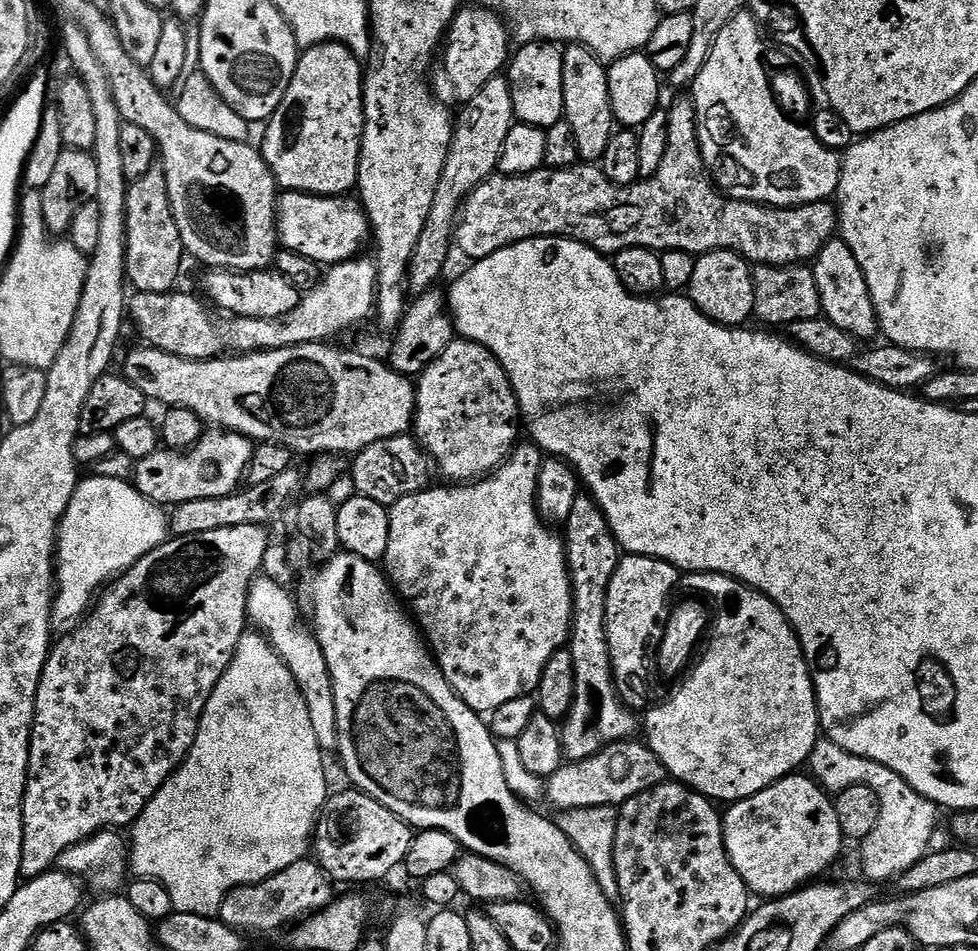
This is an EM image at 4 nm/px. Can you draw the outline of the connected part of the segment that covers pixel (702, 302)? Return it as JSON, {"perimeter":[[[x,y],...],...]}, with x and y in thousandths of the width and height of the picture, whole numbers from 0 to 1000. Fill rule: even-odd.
{"perimeter":[[[722,265],[712,273],[701,310],[715,328],[732,341],[761,343],[771,332],[770,279],[753,265]]]}

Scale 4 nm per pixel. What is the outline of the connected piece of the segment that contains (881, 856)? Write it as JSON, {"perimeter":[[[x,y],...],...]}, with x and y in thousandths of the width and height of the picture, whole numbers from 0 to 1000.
{"perimeter":[[[846,776],[835,778],[832,789],[829,790],[826,808],[844,832],[856,835],[871,825],[881,824],[896,833],[901,856],[893,874],[880,884],[878,891],[882,917],[880,920],[884,926],[898,930],[910,923],[915,924],[949,898],[957,869],[959,848],[939,835],[920,814],[902,802],[894,801],[893,798],[869,793]]]}

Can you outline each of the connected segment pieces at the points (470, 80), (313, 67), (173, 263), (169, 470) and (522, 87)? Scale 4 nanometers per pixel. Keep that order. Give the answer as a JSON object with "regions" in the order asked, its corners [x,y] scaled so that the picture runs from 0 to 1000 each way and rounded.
{"regions":[[[[486,6],[471,7],[463,19],[461,27],[456,35],[456,49],[454,55],[454,76],[458,79],[458,88],[462,91],[464,100],[470,104],[470,107],[478,107],[489,99],[489,95],[501,86],[506,80],[512,79],[516,75],[517,68],[521,63],[521,37],[519,25],[508,14],[500,9],[489,8]]],[[[348,45],[310,52],[301,82],[284,116],[273,127],[268,163],[282,192],[297,202],[352,206],[368,188],[368,147],[372,143],[372,76],[366,60]]],[[[156,175],[145,187],[134,190],[131,196],[131,266],[127,284],[132,300],[136,299],[139,307],[166,309],[181,302],[180,293],[184,290],[184,277],[190,273],[188,256],[182,246],[178,225],[174,221],[174,208],[170,204],[168,178]]],[[[214,449],[197,471],[161,473],[138,485],[133,507],[151,526],[179,532],[202,525],[223,525],[240,518],[251,508],[260,467],[254,460],[232,450]]],[[[567,45],[537,46],[527,52],[517,72],[517,81],[525,101],[527,125],[531,129],[558,137],[577,125],[576,60],[576,54]]]]}

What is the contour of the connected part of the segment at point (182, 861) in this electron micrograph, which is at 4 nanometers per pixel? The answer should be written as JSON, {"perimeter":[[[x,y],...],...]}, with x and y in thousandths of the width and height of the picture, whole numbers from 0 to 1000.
{"perimeter":[[[262,662],[251,664],[249,670],[243,675],[241,690],[231,706],[223,721],[215,730],[211,738],[211,747],[204,756],[204,767],[200,773],[198,784],[192,790],[188,802],[176,813],[176,817],[160,832],[157,839],[147,849],[139,865],[134,868],[133,879],[133,913],[139,916],[140,922],[148,925],[161,925],[174,940],[174,948],[181,959],[202,961],[203,963],[221,963],[224,960],[231,940],[248,930],[263,930],[288,915],[292,911],[301,911],[301,906],[312,903],[317,896],[317,884],[323,874],[323,861],[327,858],[331,844],[337,836],[335,816],[331,813],[332,788],[328,787],[325,776],[321,772],[321,763],[317,763],[317,747],[313,742],[311,732],[303,714],[290,699],[288,693],[274,675],[273,669]]]}

